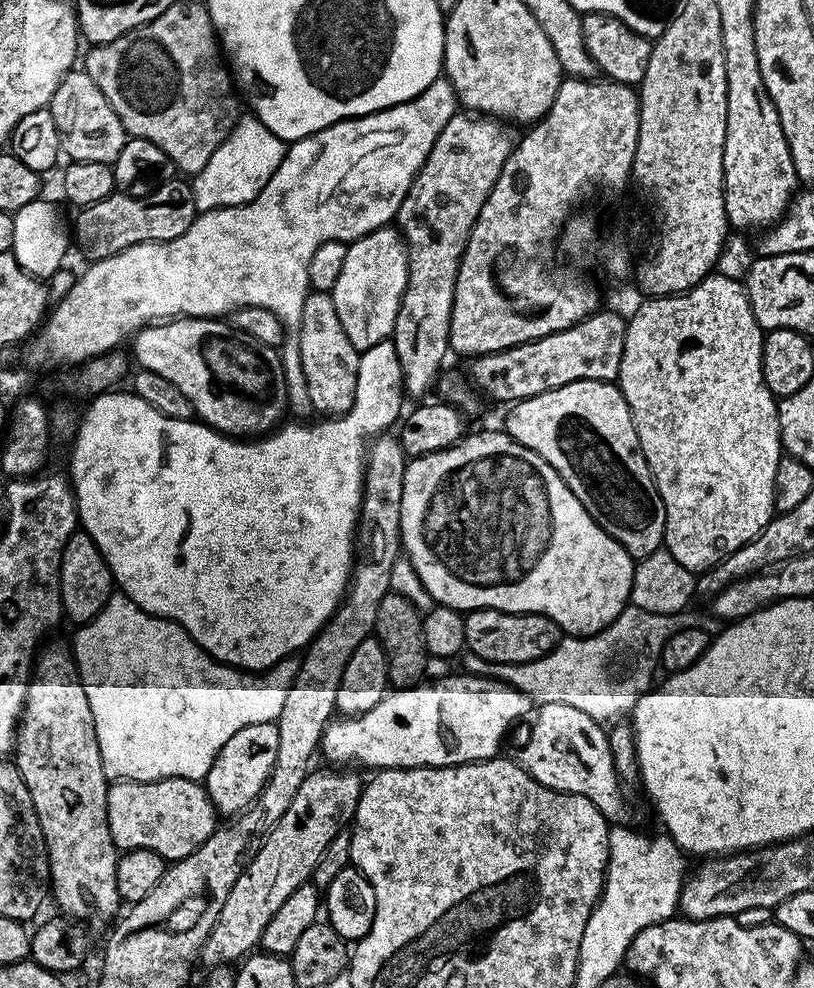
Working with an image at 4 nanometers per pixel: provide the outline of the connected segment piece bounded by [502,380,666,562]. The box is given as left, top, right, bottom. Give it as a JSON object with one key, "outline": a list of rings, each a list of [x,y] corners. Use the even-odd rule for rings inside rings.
{"outline":[[[575,380],[566,386],[534,394],[511,405],[502,424],[503,431],[513,436],[522,446],[534,450],[566,482],[566,486],[586,506],[606,534],[610,534],[627,550],[633,561],[645,560],[650,554],[661,551],[666,526],[666,506],[658,494],[650,466],[638,442],[638,430],[626,398],[615,383],[606,380]]]}

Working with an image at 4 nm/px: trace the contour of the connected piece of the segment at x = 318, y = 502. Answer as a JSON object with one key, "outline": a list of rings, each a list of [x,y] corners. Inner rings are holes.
{"outline":[[[382,340],[360,353],[358,386],[350,411],[342,416],[320,418],[317,424],[312,425],[308,425],[308,422],[285,423],[259,438],[245,440],[226,436],[223,432],[217,432],[216,429],[195,419],[170,418],[154,410],[150,402],[138,398],[131,390],[101,392],[89,403],[92,405],[85,410],[84,416],[82,412],[79,417],[78,427],[71,441],[72,457],[69,458],[66,469],[72,490],[76,493],[79,527],[87,532],[90,539],[98,546],[115,587],[123,595],[129,596],[137,606],[149,612],[151,616],[161,616],[164,620],[176,621],[195,638],[196,643],[205,652],[209,652],[220,663],[231,664],[234,668],[247,670],[253,674],[263,673],[273,668],[278,661],[289,659],[293,654],[307,648],[344,599],[352,574],[356,526],[360,518],[360,503],[364,497],[366,449],[373,438],[387,433],[391,429],[388,427],[392,423],[395,425],[401,419],[400,403],[406,400],[402,391],[403,382],[402,366],[398,362],[398,354],[394,350],[392,341]]]}

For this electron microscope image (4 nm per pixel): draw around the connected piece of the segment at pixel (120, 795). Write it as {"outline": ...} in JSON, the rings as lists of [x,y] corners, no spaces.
{"outline":[[[162,778],[161,780],[117,780],[109,783],[108,797],[106,798],[106,814],[110,834],[114,838],[117,849],[131,850],[141,848],[142,850],[154,850],[166,862],[184,860],[206,838],[210,838],[218,827],[218,813],[208,796],[208,789],[198,780],[187,780],[186,778]]]}

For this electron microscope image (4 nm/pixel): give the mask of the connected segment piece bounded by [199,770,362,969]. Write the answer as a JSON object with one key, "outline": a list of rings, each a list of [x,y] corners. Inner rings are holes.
{"outline":[[[356,770],[316,771],[309,771],[306,782],[298,786],[298,794],[294,794],[286,814],[278,818],[278,826],[270,830],[258,854],[254,854],[238,882],[234,882],[230,898],[226,898],[226,906],[222,906],[222,914],[200,950],[199,959],[205,960],[209,969],[235,965],[259,945],[270,918],[274,918],[282,902],[286,902],[298,886],[311,881],[312,871],[318,866],[326,846],[334,842],[338,830],[345,828],[356,815],[362,787],[361,773]]]}

